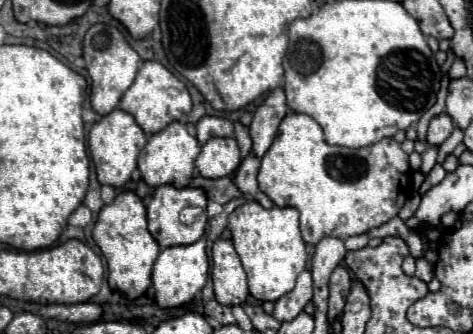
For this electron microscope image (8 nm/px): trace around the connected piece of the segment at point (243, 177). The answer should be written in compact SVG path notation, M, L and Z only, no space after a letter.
M248 154L248 158L240 164L240 168L236 170L236 178L234 178L234 184L238 186L238 190L246 196L250 196L252 200L256 200L260 206L264 208L272 208L272 200L260 192L258 188L258 182L256 182L256 176L258 176L258 168L260 168L260 160L254 156L254 154Z

